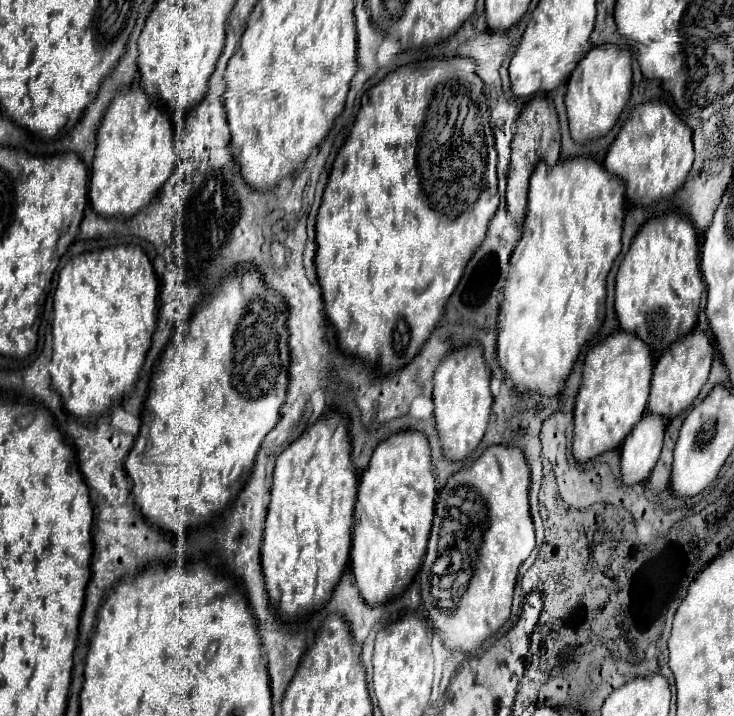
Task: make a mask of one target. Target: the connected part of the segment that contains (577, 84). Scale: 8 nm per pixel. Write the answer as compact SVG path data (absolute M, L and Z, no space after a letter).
M604 44L594 46L582 62L576 66L568 80L566 90L566 110L568 110L568 122L570 122L570 136L576 142L592 140L604 136L618 120L620 112L624 110L632 90L632 68L630 68L630 52Z

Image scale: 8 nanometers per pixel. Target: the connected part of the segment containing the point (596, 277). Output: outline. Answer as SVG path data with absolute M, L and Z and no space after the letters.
M578 156L556 166L536 166L524 220L528 232L522 232L510 256L496 348L498 362L518 392L554 396L564 388L580 346L602 324L606 276L622 248L622 222L624 182L594 158Z

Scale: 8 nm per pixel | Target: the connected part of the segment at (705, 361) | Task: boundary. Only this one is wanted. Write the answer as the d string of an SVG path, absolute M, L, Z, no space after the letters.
M694 330L688 336L672 342L654 366L648 410L652 414L660 414L666 420L670 420L670 418L678 416L682 410L686 410L694 402L694 398L702 390L702 386L706 384L712 356L714 356L714 346L712 346L712 338L706 332Z

